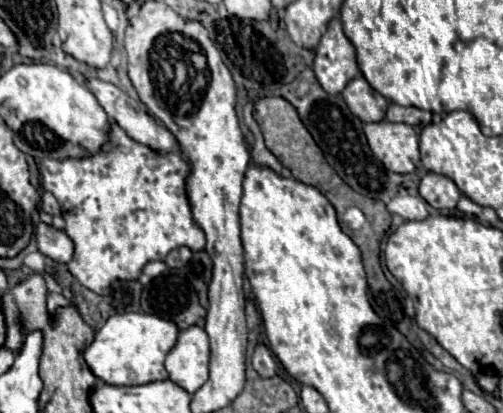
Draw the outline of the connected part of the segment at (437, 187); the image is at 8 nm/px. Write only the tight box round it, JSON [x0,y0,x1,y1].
[418,172,460,208]

